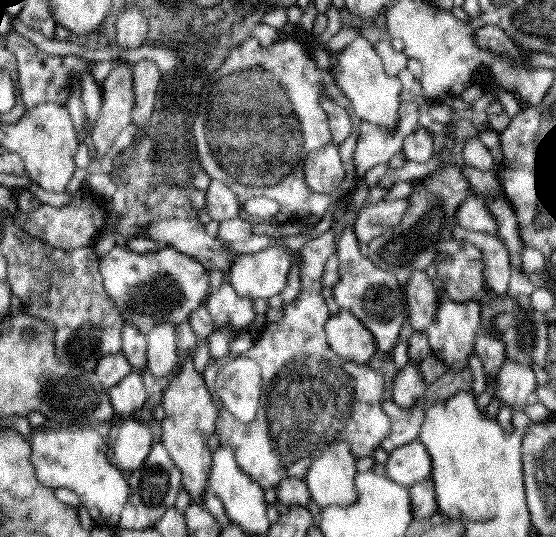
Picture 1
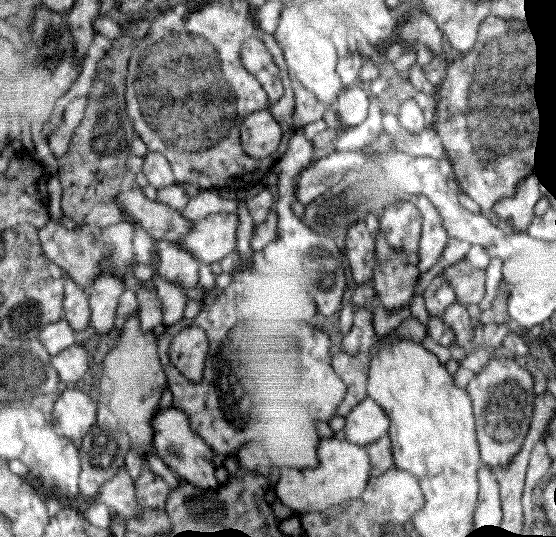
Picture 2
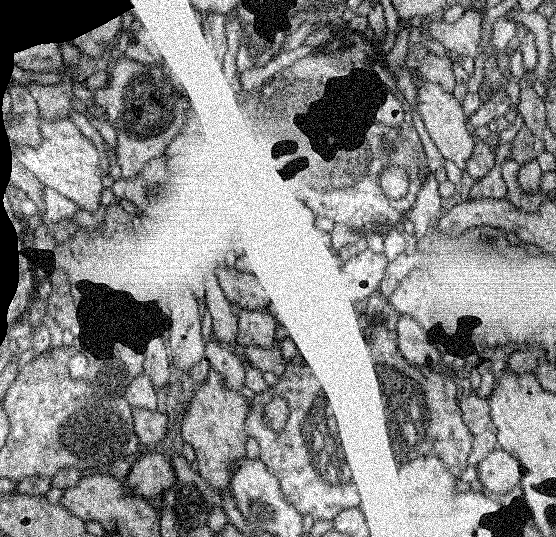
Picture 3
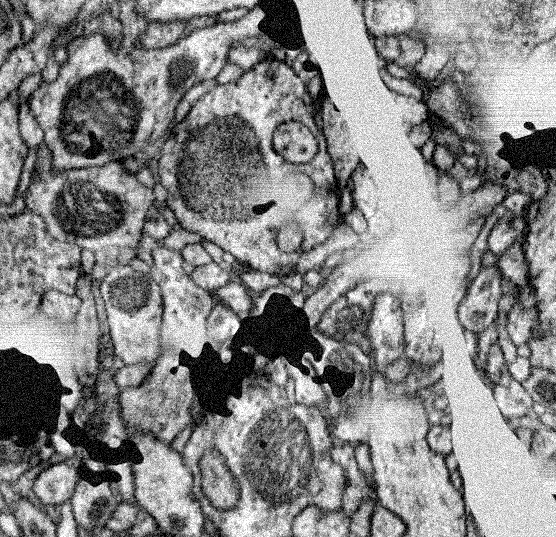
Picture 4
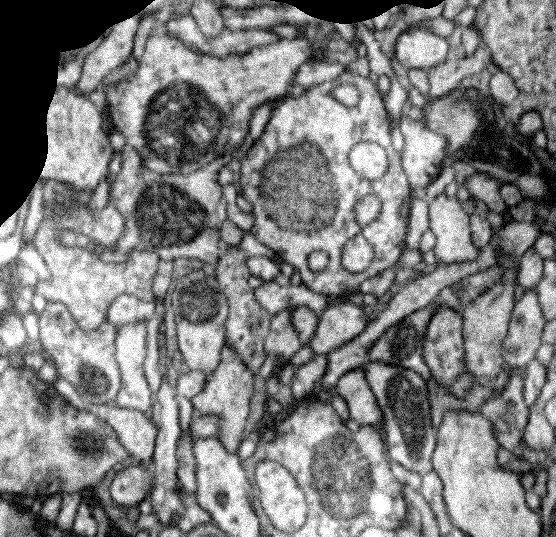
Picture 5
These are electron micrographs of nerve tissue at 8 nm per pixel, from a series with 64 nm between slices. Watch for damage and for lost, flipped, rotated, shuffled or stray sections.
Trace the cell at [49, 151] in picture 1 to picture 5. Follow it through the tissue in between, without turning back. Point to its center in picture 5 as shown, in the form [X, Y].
[62, 132]

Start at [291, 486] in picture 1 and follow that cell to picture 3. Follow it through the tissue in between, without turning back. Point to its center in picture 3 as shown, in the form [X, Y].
[350, 522]

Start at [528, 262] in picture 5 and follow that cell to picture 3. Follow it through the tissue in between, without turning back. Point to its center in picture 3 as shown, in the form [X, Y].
[545, 229]

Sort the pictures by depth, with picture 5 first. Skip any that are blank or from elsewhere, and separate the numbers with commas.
5, 4, 3, 2, 1

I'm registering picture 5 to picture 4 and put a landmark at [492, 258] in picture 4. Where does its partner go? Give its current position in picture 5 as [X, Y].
[525, 295]

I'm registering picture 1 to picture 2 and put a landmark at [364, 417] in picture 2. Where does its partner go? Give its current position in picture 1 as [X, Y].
[414, 459]

